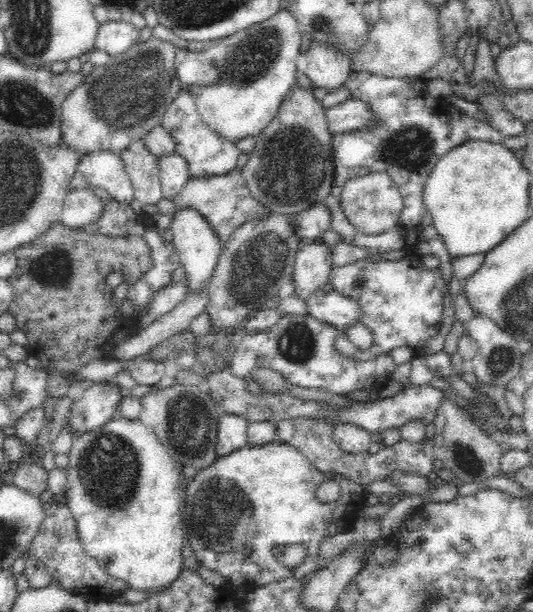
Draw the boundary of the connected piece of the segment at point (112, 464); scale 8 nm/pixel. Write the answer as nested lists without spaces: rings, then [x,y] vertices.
[[[139,418],[132,421],[111,419],[102,427],[74,436],[72,448],[67,454],[69,463],[64,469],[65,500],[75,519],[82,547],[88,555],[97,559],[104,573],[124,582],[130,589],[156,595],[172,587],[185,568],[182,562],[186,533],[181,517],[181,501],[184,497],[181,466],[170,457],[166,447]]]

